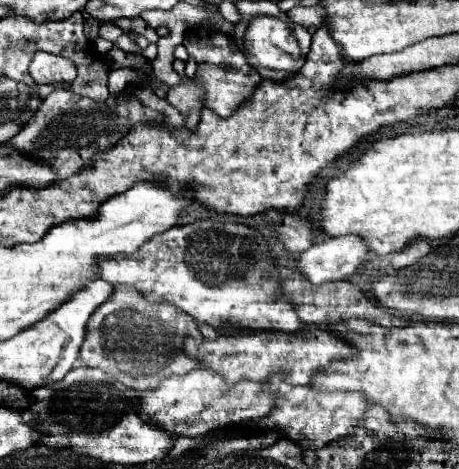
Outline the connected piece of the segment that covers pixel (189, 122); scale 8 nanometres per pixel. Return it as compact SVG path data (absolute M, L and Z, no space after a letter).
M195 78L181 80L181 84L177 88L171 88L169 94L167 94L167 102L183 114L187 130L197 128L199 114L201 114L201 108L203 108L201 94L203 94L201 82L197 82Z

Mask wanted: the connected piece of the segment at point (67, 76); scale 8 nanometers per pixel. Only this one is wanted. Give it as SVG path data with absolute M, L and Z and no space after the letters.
M37 51L31 64L31 76L37 84L53 84L63 82L71 84L75 80L73 76L73 62L61 56L53 56L49 52Z

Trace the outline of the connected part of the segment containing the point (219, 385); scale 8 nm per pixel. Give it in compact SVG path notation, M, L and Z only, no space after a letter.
M201 366L187 374L165 378L155 390L143 392L137 414L145 422L173 436L193 438L211 430L221 430L237 426L241 422L263 418L273 408L273 402L275 400L263 392L261 382L239 382L233 388L229 388L217 372Z

